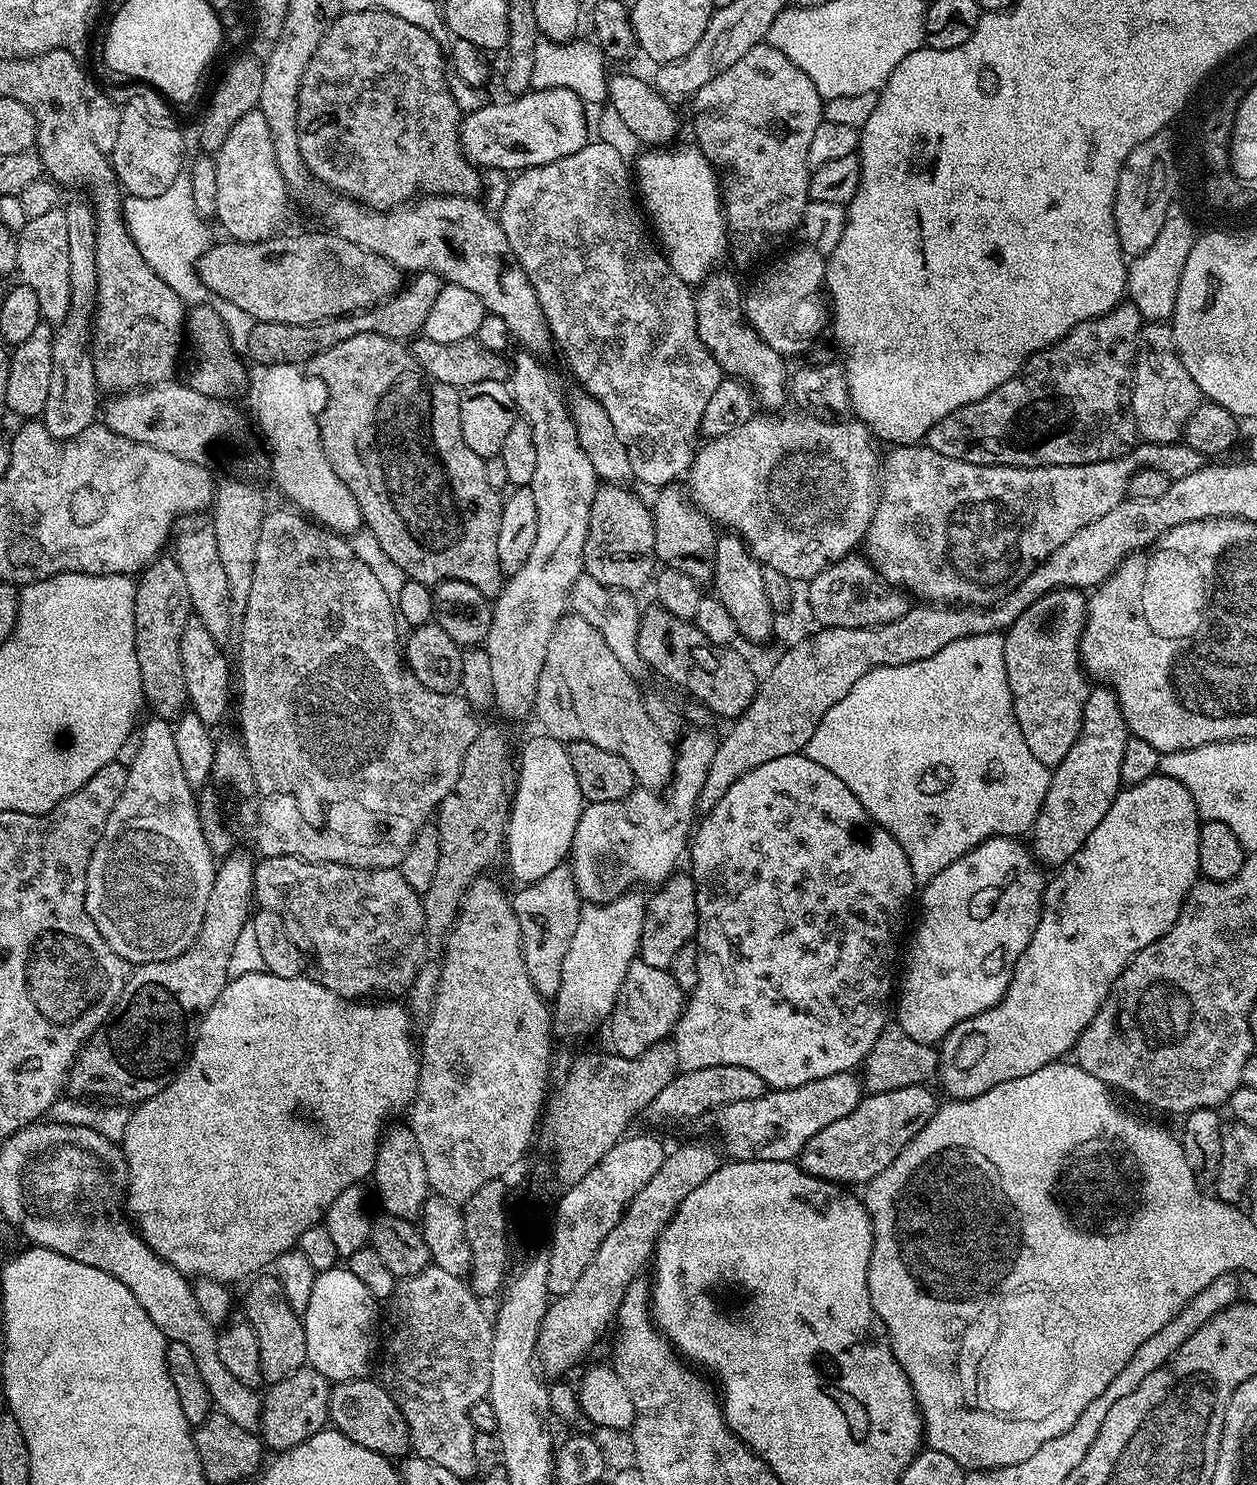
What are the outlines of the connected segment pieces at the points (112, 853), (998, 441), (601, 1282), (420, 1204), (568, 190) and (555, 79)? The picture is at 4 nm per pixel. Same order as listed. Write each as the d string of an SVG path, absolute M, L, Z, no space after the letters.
M151 718L139 729L141 746L138 758L134 758L132 765L127 767L126 790L122 790L122 798L110 810L110 818L106 822L106 830L90 858L90 866L86 870L86 914L98 926L98 934L106 938L110 950L127 960L129 965L149 964L150 962L166 962L178 958L198 938L198 932L202 930L202 922L206 914L206 902L210 899L210 886L214 886L214 878L218 867L217 857L212 855L210 846L206 842L206 834L202 834L200 825L200 809L197 797L194 795L194 786L186 782L186 774L182 770L182 762L178 759L178 742L174 742L174 728L167 720Z
M1119 291L1105 316L1099 316L1074 326L1059 342L1051 344L1049 348L1044 348L1041 352L1035 352L1022 365L1017 379L1002 382L1002 386L998 386L998 390L990 390L990 394L986 394L986 398L982 398L978 402L970 402L966 406L954 410L954 414L946 414L946 418L942 418L942 422L938 422L928 431L926 437L928 447L938 450L938 454L946 454L946 458L958 458L962 462L970 462L971 464L1005 464L1011 468L1097 464L1103 460L1116 460L1120 456L1125 456L1128 449L1133 447L1138 440L1136 423L1132 417L1132 370L1136 366L1136 343L1140 337L1140 330L1146 323L1138 314L1138 309L1141 306L1138 298L1134 298L1132 292Z
M684 1144L681 1148L674 1149L673 1152L671 1149L665 1155L662 1166L658 1166L658 1174L654 1174L654 1178L650 1178L650 1182L646 1182L646 1186L642 1186L642 1190L638 1190L638 1194L634 1194L634 1198L630 1202L630 1206L626 1206L618 1226L614 1226L614 1230L610 1230L610 1234L606 1234L606 1238L602 1238L602 1246L598 1246L598 1254L594 1254L594 1258L590 1258L590 1266L586 1266L586 1270L582 1270L578 1282L574 1282L573 1288L565 1296L557 1296L549 1303L546 1314L540 1323L536 1343L538 1368L545 1377L563 1377L560 1375L570 1371L595 1346L596 1339L604 1332L604 1327L607 1324L609 1327L609 1324L615 1319L630 1282L643 1273L640 1271L647 1264L649 1267L656 1251L656 1239L664 1233L664 1228L674 1218L674 1214L680 1209L684 1199L693 1190L698 1190L698 1186L702 1186L702 1182L706 1182L706 1178L710 1178L710 1174L714 1174L720 1169L722 1156L719 1151L717 1152L708 1144Z
M407 1123L394 1124L381 1135L380 1143L376 1145L376 1161L372 1167L371 1179L376 1180L376 1192L380 1195L382 1206L380 1208L385 1213L412 1222L419 1217L430 1195L426 1162L412 1127Z
M597 142L586 154L578 154L574 158L566 158L566 162L558 162L558 166L550 166L542 170L526 170L517 172L511 178L508 189L503 189L502 203L499 205L499 219L504 222L506 234L514 240L522 262L539 288L544 301L547 303L544 317L548 329L552 332L555 347L560 347L564 360L570 371L576 375L576 380L583 391L592 395L595 400L610 414L610 422L614 422L615 433L622 439L626 452L630 457L633 477L639 482L649 484L653 490L659 490L681 479L690 467L690 457L694 452L694 445L700 436L702 410L706 410L706 402L710 402L710 394L718 390L722 373L718 362L712 357L712 351L698 338L698 322L696 311L692 305L692 284L685 273L679 272L670 262L666 250L660 244L649 217L646 215L645 205L638 195L638 188L632 185L633 169L622 162L622 154L614 150L614 146Z
M595 30L588 32L588 44L578 41L557 44L548 40L541 44L528 75L529 85L536 89L553 86L572 88L585 99L589 99L591 104L598 106L611 97L608 96L611 92L613 95L610 72L614 60L602 46L602 38L598 38Z

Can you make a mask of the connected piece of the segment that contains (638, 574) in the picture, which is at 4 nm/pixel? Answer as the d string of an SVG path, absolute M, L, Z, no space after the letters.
M601 483L590 508L590 526L586 530L584 572L598 578L602 586L621 588L623 592L639 593L644 583L653 579L658 568L652 509L623 484Z

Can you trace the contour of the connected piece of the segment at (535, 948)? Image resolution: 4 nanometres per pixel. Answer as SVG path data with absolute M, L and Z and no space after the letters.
M568 866L550 870L546 878L538 878L519 890L521 892L513 895L511 901L520 927L526 974L530 974L530 982L534 982L534 990L538 990L540 996L554 998L562 986L562 961L566 958L566 950L570 950L574 929L578 927L582 907L580 891L576 889L571 867Z

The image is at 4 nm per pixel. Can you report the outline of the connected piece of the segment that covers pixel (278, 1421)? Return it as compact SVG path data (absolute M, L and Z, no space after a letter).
M311 1366L294 1370L294 1374L271 1385L267 1389L269 1392L265 1391L262 1396L264 1405L258 1429L265 1449L272 1451L273 1448L273 1453L279 1454L306 1442L306 1438L325 1431L329 1423L328 1407L332 1389L330 1381Z

